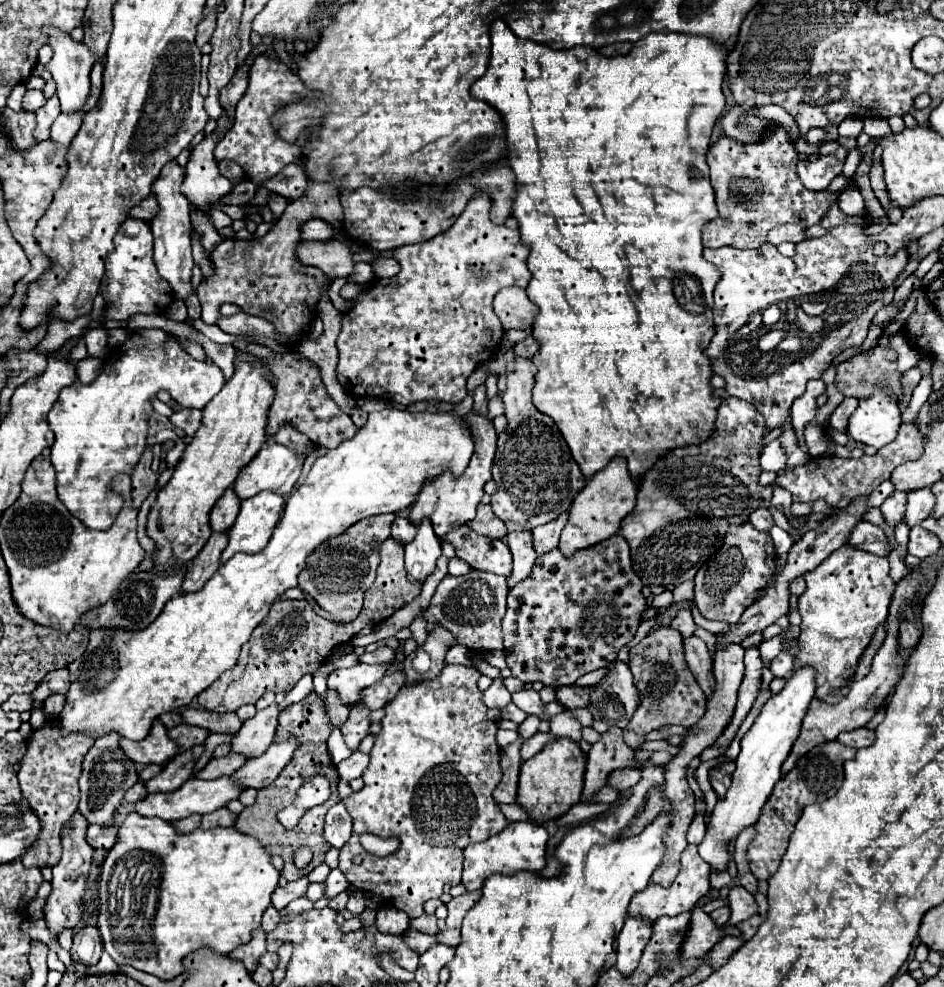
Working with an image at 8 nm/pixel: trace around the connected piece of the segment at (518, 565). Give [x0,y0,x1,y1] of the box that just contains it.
[507,530,535,588]

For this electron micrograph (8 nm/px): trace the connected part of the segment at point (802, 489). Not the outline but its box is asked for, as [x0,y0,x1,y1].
[777,422,923,508]

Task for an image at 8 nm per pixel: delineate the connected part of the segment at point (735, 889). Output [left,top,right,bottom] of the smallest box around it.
[723,886,757,928]

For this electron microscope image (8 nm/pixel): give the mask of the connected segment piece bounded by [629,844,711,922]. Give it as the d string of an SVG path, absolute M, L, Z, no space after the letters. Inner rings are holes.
M689 844L681 856L681 870L675 882L667 888L651 882L647 890L643 890L643 894L635 894L635 898L631 898L629 916L641 916L655 922L659 916L677 916L681 912L693 910L697 900L709 892L709 872L711 872L711 866L699 856L697 844Z

